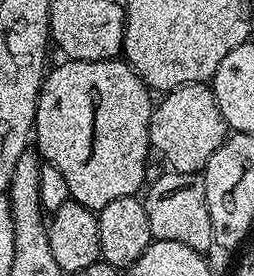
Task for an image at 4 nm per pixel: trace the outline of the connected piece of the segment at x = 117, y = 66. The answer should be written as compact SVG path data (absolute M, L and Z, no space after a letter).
M66 59L61 63L43 80L32 141L38 144L41 160L64 175L71 198L97 211L108 207L112 199L133 197L143 188L146 160L152 157L150 117L155 102L150 101L151 90L125 60Z

